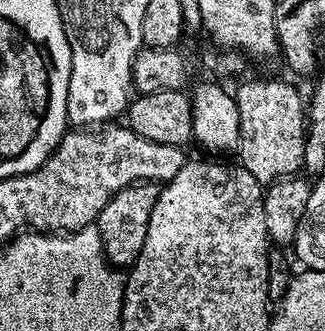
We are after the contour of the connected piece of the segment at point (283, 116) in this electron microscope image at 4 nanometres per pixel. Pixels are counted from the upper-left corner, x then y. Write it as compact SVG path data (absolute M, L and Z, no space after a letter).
M249 79L242 85L238 91L235 91L235 98L238 105L239 113L239 129L241 130L239 159L240 166L247 169L247 173L251 173L251 177L255 177L255 181L259 181L263 185L274 183L276 179L283 179L291 175L298 174L305 166L305 137L307 134L307 103L301 95L289 83L284 83L281 79Z

